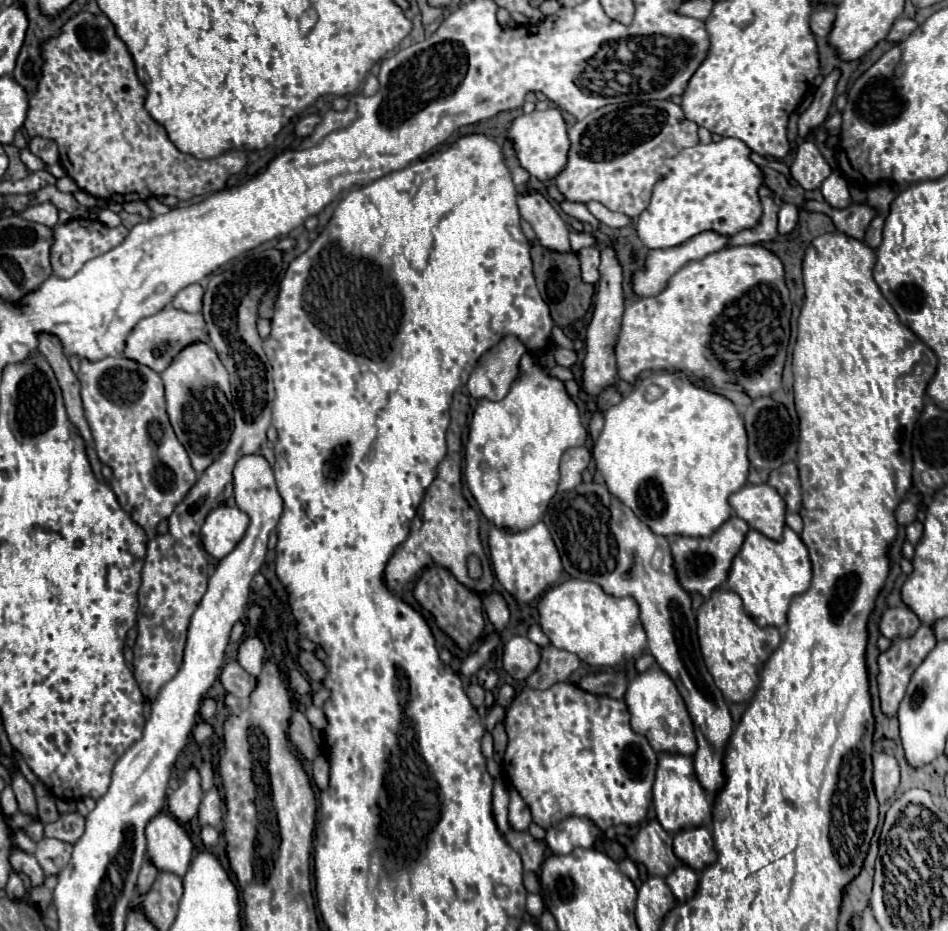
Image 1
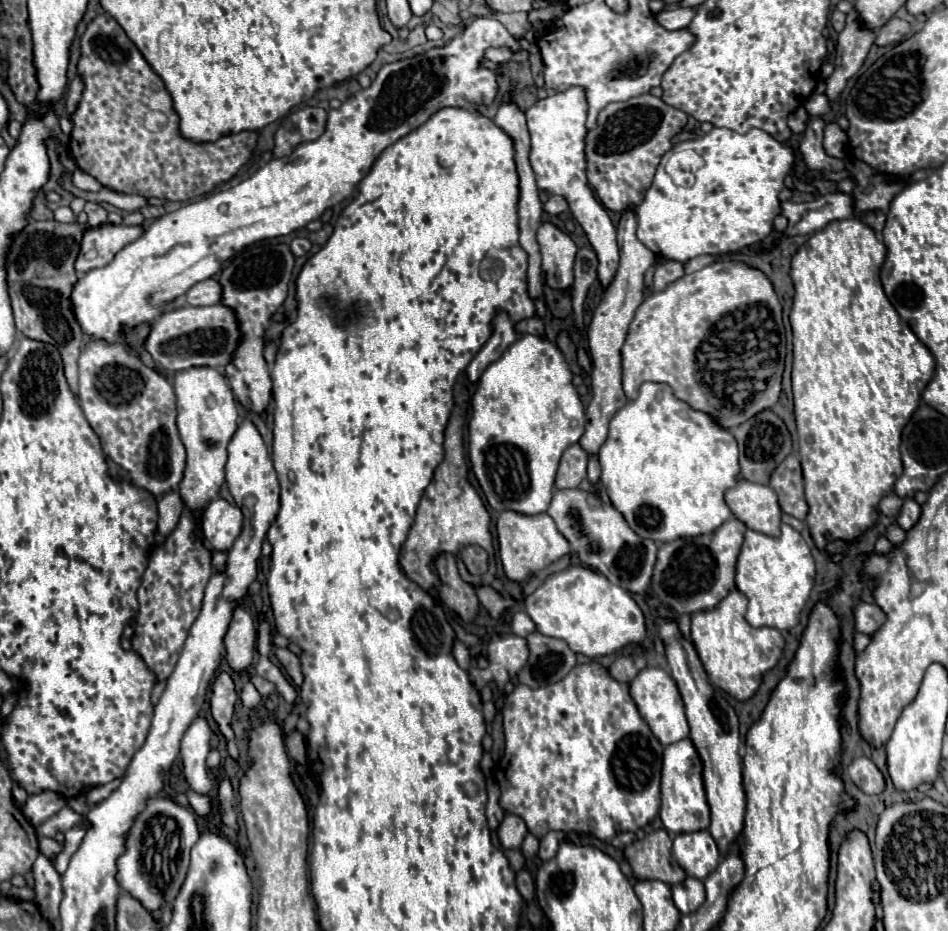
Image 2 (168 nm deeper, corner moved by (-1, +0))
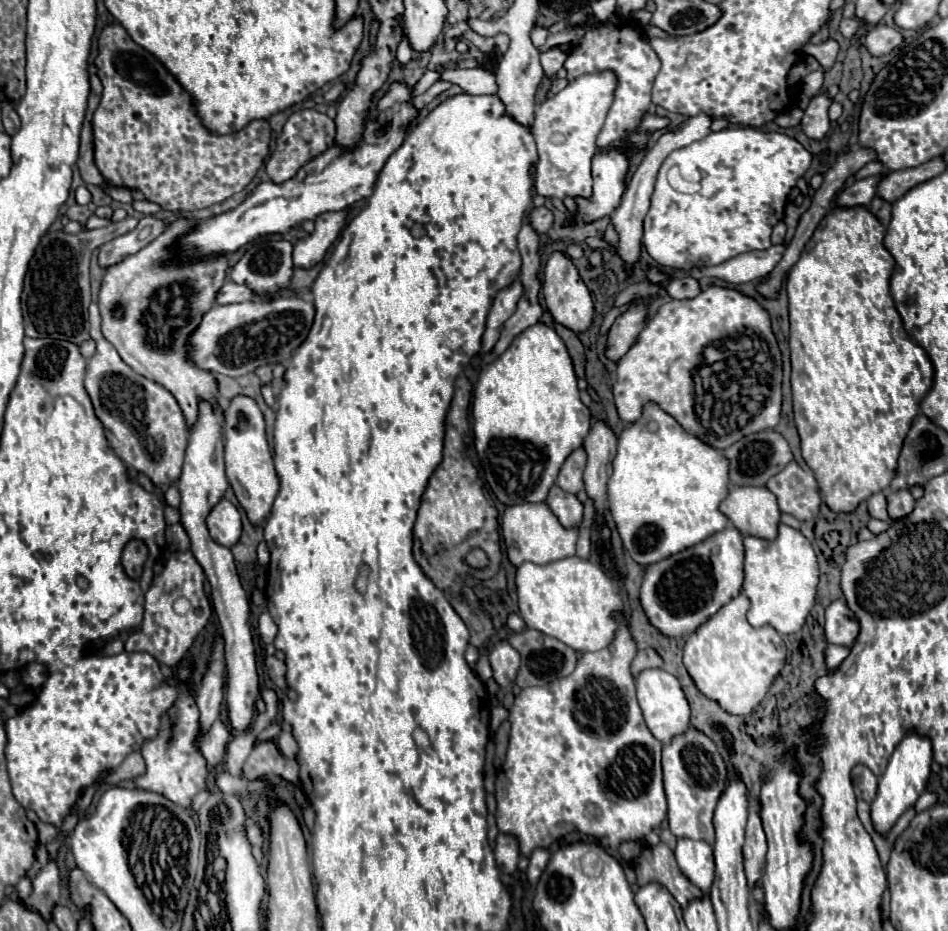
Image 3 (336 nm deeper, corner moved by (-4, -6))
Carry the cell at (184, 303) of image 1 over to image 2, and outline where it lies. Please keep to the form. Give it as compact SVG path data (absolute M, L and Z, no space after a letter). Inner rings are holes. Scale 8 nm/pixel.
M203 280L195 286L191 286L185 294L185 300L191 306L211 306L221 302L221 286L217 280Z

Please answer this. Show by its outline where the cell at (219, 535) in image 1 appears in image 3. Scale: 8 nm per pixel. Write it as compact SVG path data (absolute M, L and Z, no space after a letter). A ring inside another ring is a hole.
M222 498L208 514L206 518L206 526L210 530L210 536L230 548L238 542L240 538L240 530L242 530L242 522L240 522L240 512L236 510L236 506L232 502L228 502L226 498Z

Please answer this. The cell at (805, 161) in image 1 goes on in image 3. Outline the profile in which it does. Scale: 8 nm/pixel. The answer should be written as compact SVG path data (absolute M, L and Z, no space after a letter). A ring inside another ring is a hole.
M826 92L814 96L808 104L808 108L804 110L804 118L802 118L802 128L804 132L814 138L814 140L822 140L830 128L830 120L828 120L828 108L832 104L832 98L826 96Z

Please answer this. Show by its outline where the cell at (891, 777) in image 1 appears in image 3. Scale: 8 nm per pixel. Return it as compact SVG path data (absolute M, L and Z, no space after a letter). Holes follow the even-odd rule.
M864 764L854 766L852 770L852 786L856 792L856 798L862 798L864 802L872 802L876 798L876 786L878 786L878 778L872 774L872 770Z

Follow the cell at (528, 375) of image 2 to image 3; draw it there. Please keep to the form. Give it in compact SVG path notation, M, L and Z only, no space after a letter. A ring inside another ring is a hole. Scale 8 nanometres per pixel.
M544 322L526 328L512 340L500 358L482 368L474 388L472 416L474 446L492 494L504 506L544 502L550 486L556 482L562 462L570 452L582 446L590 430L590 410L580 402L572 360L554 328L546 326Z

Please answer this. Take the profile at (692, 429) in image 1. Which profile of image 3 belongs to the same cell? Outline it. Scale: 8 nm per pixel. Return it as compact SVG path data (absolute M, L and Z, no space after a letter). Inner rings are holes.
M646 404L642 418L628 424L618 438L618 454L614 458L614 472L608 480L608 506L622 538L624 550L640 566L650 566L678 550L686 550L710 534L726 528L728 518L718 510L718 504L728 494L728 460L720 450L710 448L696 436L682 430L682 426L656 404Z

